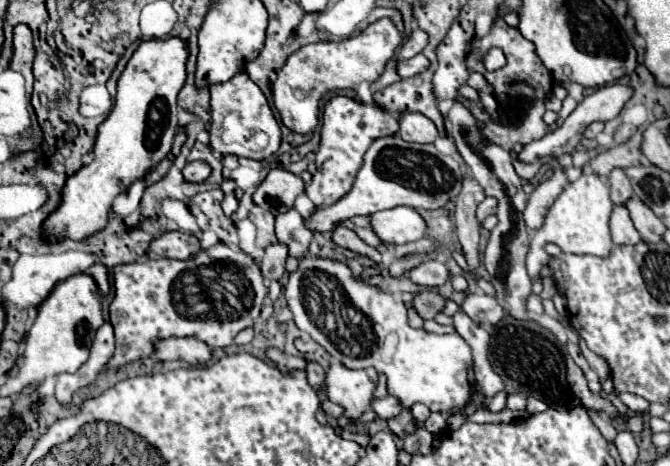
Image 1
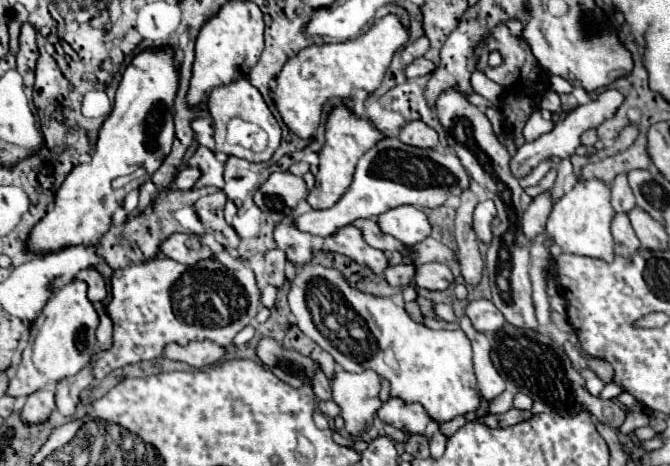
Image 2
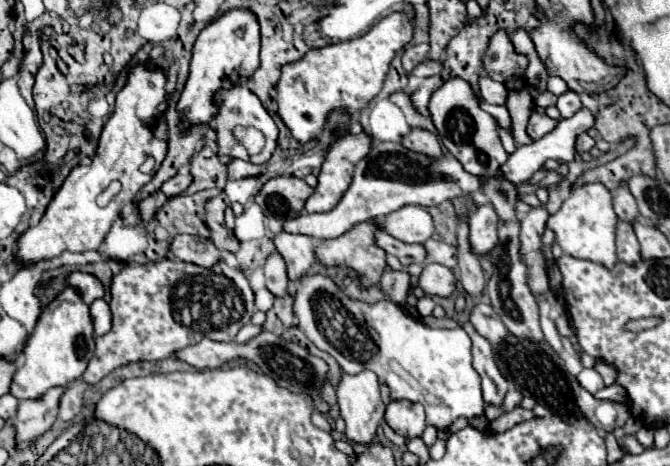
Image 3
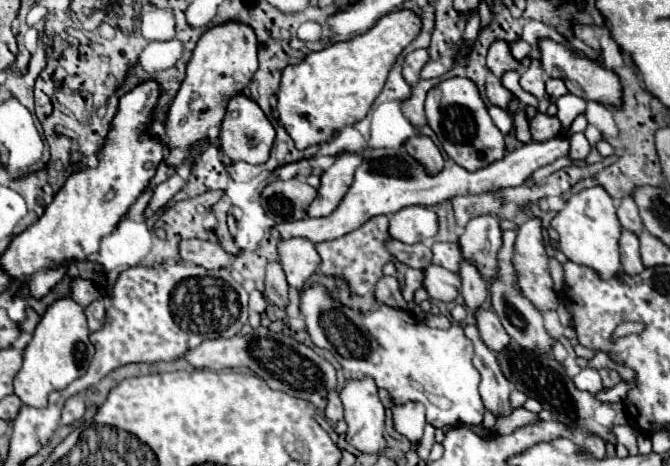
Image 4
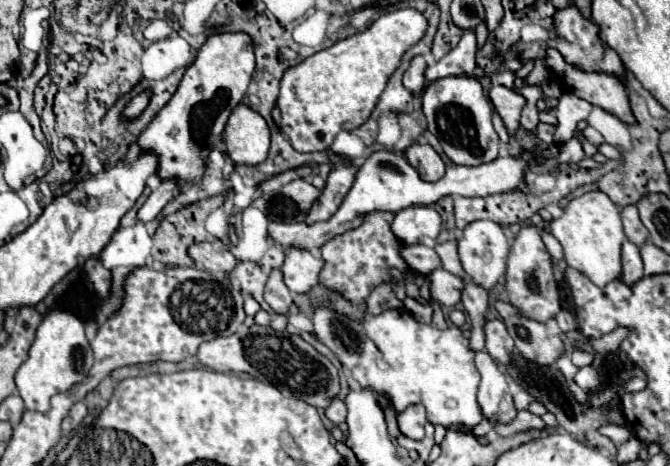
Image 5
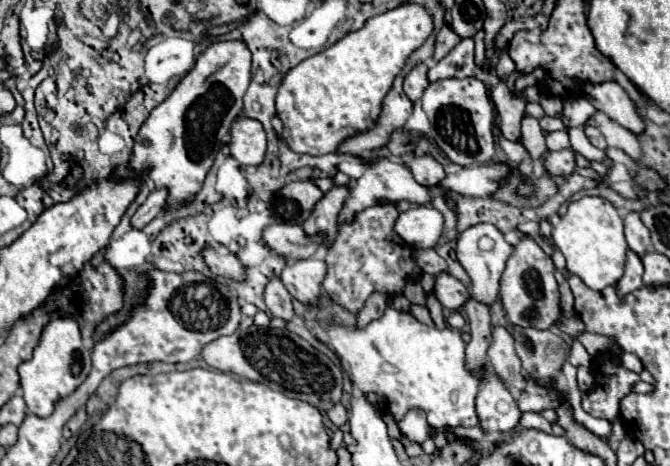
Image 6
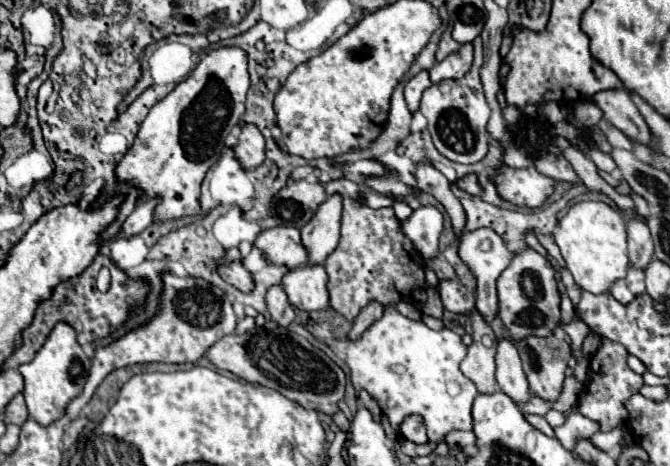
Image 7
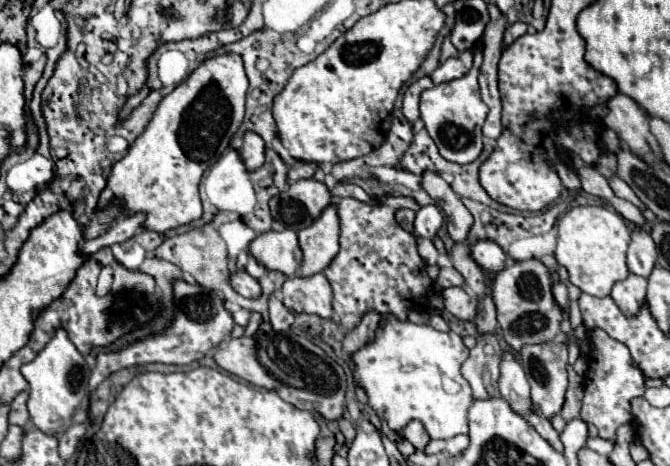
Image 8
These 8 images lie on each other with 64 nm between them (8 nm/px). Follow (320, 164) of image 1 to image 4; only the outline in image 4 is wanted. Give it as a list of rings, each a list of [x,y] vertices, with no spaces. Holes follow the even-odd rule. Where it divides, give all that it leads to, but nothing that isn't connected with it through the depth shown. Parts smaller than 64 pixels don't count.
[[[350,152],[338,154],[338,160],[320,178],[322,186],[318,188],[316,200],[308,208],[310,218],[328,216],[330,212],[336,210],[336,206],[348,192],[354,180],[354,172],[360,166],[360,162],[362,162],[360,154],[350,154]]]

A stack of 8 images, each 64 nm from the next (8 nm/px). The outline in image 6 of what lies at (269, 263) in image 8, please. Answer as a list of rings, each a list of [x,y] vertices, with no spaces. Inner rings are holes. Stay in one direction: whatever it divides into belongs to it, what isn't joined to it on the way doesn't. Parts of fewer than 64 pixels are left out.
[[[272,224],[264,230],[262,242],[278,256],[290,260],[304,260],[316,254],[320,238],[304,236],[304,230],[296,224]]]

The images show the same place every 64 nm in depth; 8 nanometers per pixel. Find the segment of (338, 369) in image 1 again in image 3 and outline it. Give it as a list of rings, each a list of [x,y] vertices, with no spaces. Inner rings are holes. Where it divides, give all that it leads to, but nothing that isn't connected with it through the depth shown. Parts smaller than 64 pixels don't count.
[[[360,372],[356,376],[342,374],[342,382],[336,388],[340,414],[346,422],[346,438],[356,444],[372,444],[376,438],[376,430],[384,420],[384,402],[380,400],[380,384],[374,372]]]

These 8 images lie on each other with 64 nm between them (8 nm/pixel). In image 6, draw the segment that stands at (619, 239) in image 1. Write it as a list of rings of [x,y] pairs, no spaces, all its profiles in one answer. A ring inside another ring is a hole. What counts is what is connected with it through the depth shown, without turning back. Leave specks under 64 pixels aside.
[[[628,250],[628,260],[626,260],[626,272],[624,276],[616,282],[616,292],[618,296],[626,296],[638,288],[642,288],[642,274],[644,274],[644,268],[642,268],[642,260],[632,252]]]

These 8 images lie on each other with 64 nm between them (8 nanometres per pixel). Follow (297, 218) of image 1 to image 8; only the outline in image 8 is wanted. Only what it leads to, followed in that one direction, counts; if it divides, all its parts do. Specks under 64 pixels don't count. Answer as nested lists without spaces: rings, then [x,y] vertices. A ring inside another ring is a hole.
[[[324,274],[310,278],[296,276],[294,280],[286,280],[282,286],[282,304],[294,312],[316,314],[324,320],[334,320],[332,290]]]

